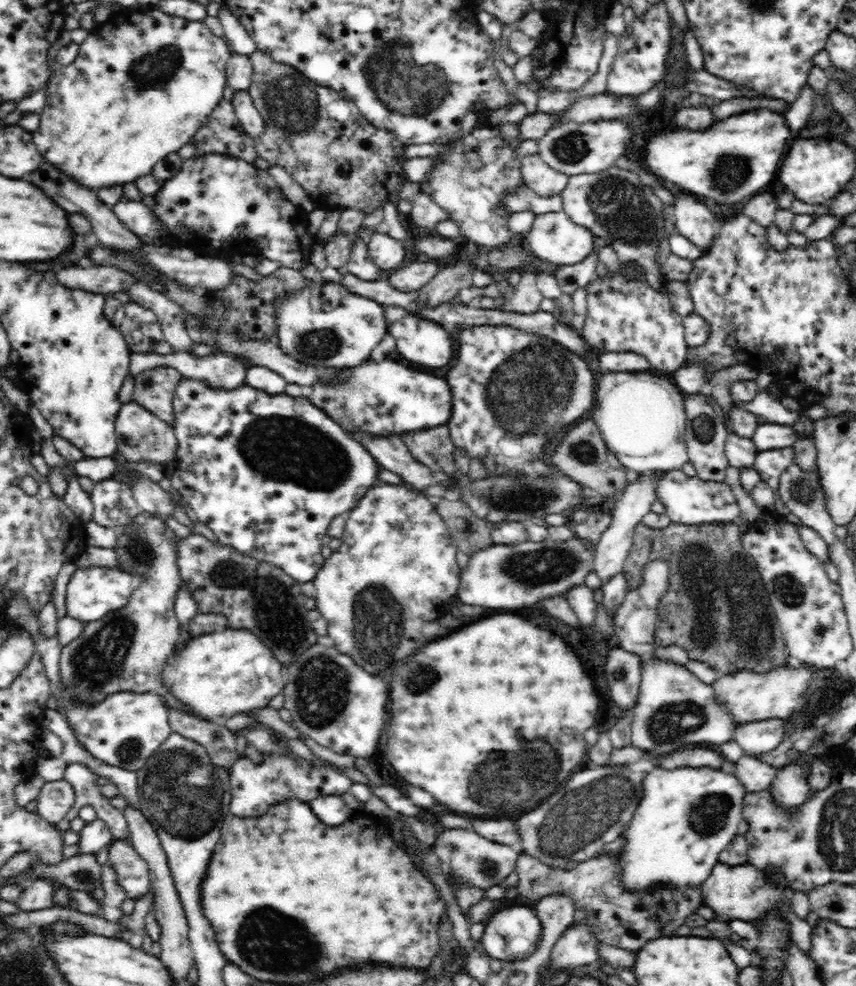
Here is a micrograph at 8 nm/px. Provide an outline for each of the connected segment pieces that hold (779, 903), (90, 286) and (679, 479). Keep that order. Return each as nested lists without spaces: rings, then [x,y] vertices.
[[[717,863],[712,868],[710,877],[703,883],[703,893],[708,908],[712,908],[718,916],[720,922],[730,922],[730,920],[743,920],[744,922],[756,922],[758,919],[765,917],[766,913],[771,913],[780,909],[780,914],[784,921],[789,924],[791,931],[791,940],[804,953],[810,953],[812,944],[813,928],[805,920],[802,920],[792,910],[792,898],[795,891],[790,887],[776,887],[766,879],[766,873],[756,869],[754,866],[746,864],[741,866],[729,866]]]
[[[96,266],[86,268],[62,268],[56,272],[56,277],[64,285],[87,289],[88,292],[108,294],[125,292],[132,285],[140,283],[140,278],[118,270],[113,266]]]
[[[682,470],[662,473],[655,482],[656,498],[662,502],[665,513],[675,524],[702,525],[728,524],[740,516],[740,507],[728,483],[702,481],[699,477],[688,477]]]

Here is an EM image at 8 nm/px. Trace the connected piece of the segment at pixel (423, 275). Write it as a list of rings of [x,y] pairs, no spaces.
[[[430,258],[430,261],[426,262],[414,261],[404,264],[400,269],[388,273],[387,281],[392,288],[410,293],[426,286],[438,272],[438,265]]]

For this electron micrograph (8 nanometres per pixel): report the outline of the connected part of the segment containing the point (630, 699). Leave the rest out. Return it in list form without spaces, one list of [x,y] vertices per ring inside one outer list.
[[[612,646],[607,654],[606,674],[611,698],[615,704],[621,711],[634,708],[641,682],[640,657],[620,646]]]

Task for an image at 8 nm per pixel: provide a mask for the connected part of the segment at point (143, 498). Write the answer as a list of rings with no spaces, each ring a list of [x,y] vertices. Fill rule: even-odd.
[[[131,472],[131,473],[129,473],[129,474],[124,478],[124,480],[125,480],[128,476],[132,476],[132,475],[140,475],[140,476],[141,476],[141,479],[139,480],[139,482],[136,483],[133,487],[131,487],[131,488],[132,488],[132,492],[133,492],[134,500],[138,503],[139,508],[140,508],[142,511],[144,511],[144,512],[149,512],[149,513],[151,513],[152,515],[155,515],[156,517],[159,517],[160,519],[167,519],[167,518],[169,518],[169,517],[173,517],[172,512],[174,512],[174,507],[172,507],[172,499],[170,499],[170,495],[168,494],[168,491],[165,491],[164,489],[162,489],[162,488],[158,485],[158,483],[152,481],[152,480],[151,480],[149,477],[147,477],[146,475],[141,475],[141,474],[138,473],[138,472]]]

